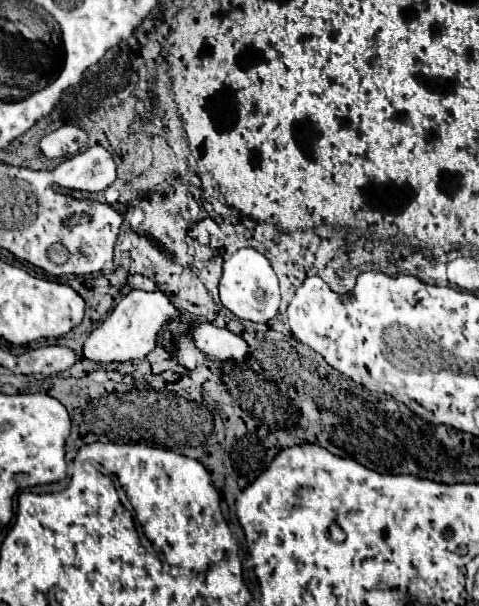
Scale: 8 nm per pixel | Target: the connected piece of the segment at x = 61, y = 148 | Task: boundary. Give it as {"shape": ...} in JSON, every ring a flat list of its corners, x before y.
{"shape":[[63,125,59,129,55,129,53,133,45,135,39,141,39,149,45,157,49,159,61,159,61,157,71,157,75,153,79,153,85,143,87,143,87,133,77,127,77,125]]}

